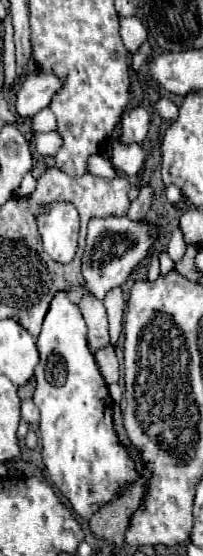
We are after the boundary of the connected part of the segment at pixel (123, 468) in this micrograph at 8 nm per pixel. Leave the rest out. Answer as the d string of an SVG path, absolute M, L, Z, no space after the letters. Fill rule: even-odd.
M67 291L55 293L37 339L37 349L39 365L35 367L37 387L33 403L41 411L43 463L55 487L69 499L73 511L91 519L93 513L119 495L121 485L133 483L139 473L113 429L111 397L89 351L87 325Z

